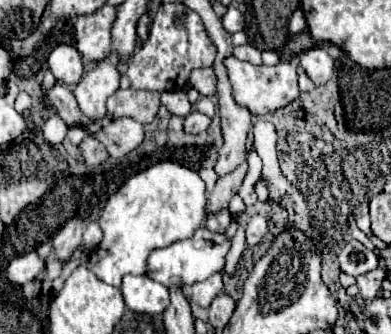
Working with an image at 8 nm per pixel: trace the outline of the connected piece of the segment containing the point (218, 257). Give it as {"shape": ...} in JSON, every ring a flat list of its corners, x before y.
{"shape":[[198,228,192,238,180,240,166,248,160,248,148,258,148,276,164,286,190,286,194,282,206,280,216,272,222,272,226,264,226,254,232,248,232,240,224,232,208,232,208,228]]}

